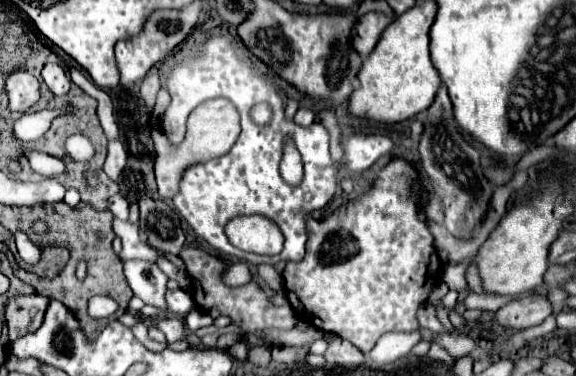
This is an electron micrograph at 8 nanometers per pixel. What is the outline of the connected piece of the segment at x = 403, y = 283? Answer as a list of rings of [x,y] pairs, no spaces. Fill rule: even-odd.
[[[391,159],[391,163],[387,163],[387,165],[379,171],[377,181],[375,181],[363,195],[359,195],[357,199],[349,201],[347,205],[341,205],[331,217],[327,217],[327,219],[323,219],[323,221],[315,221],[313,217],[307,217],[307,235],[309,235],[309,239],[307,239],[307,253],[305,253],[305,259],[301,259],[301,261],[297,261],[297,263],[289,261],[289,263],[285,265],[285,269],[283,269],[283,281],[285,281],[287,299],[289,299],[291,307],[295,309],[295,315],[297,315],[301,321],[309,323],[311,327],[315,327],[315,329],[319,329],[319,331],[335,333],[335,335],[339,335],[341,339],[347,339],[349,343],[353,343],[353,345],[355,345],[357,349],[361,349],[363,353],[369,353],[369,351],[375,347],[377,339],[379,339],[383,333],[389,333],[389,331],[413,331],[415,327],[419,327],[415,313],[417,313],[417,309],[427,301],[429,291],[431,291],[433,285],[437,285],[439,277],[435,275],[435,271],[433,271],[433,273],[429,271],[429,263],[431,263],[431,259],[437,259],[437,251],[435,251],[435,247],[433,247],[433,235],[429,233],[427,225],[417,219],[417,193],[419,193],[419,187],[417,187],[417,185],[419,185],[417,171],[415,171],[409,163],[405,163],[403,159]]]

